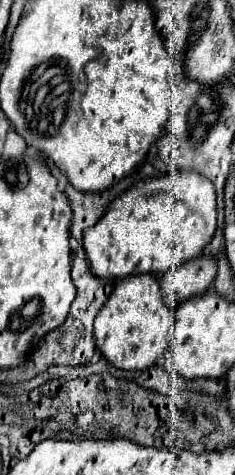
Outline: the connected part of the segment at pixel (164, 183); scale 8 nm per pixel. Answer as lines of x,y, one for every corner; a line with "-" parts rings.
171,172
161,178
147,178
127,190
123,196
115,198
115,202
105,212
105,218
91,226
83,234
85,252
91,264
91,272
103,280
119,280
137,274
153,274
163,276
177,266
197,258
203,254
205,246
211,242
217,228
217,212
215,212
215,188
213,184
193,172

